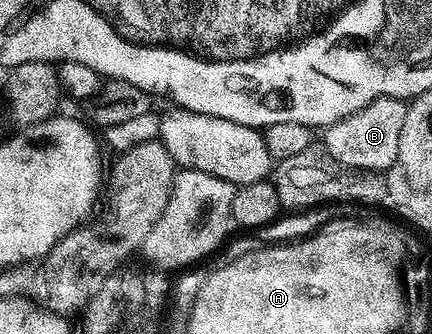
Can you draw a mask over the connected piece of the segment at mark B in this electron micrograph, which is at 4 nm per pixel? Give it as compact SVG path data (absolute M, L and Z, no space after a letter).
M375 99L362 109L342 117L323 128L322 146L325 151L347 167L367 171L387 172L398 157L398 137L402 137L402 124L406 121L408 103L402 99Z

